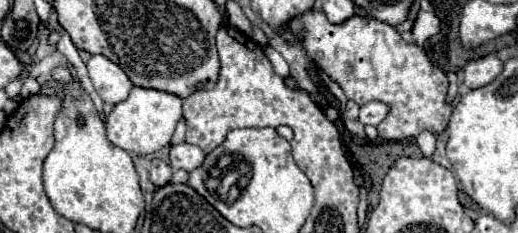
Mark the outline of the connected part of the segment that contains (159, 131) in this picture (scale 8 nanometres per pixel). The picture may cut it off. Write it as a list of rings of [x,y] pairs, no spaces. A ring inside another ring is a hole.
[[[133,87],[129,97],[113,107],[113,111],[105,119],[105,131],[107,139],[135,155],[151,155],[159,151],[161,147],[167,147],[177,121],[183,117],[181,113],[181,97],[157,91],[157,89],[143,89],[143,87]]]

